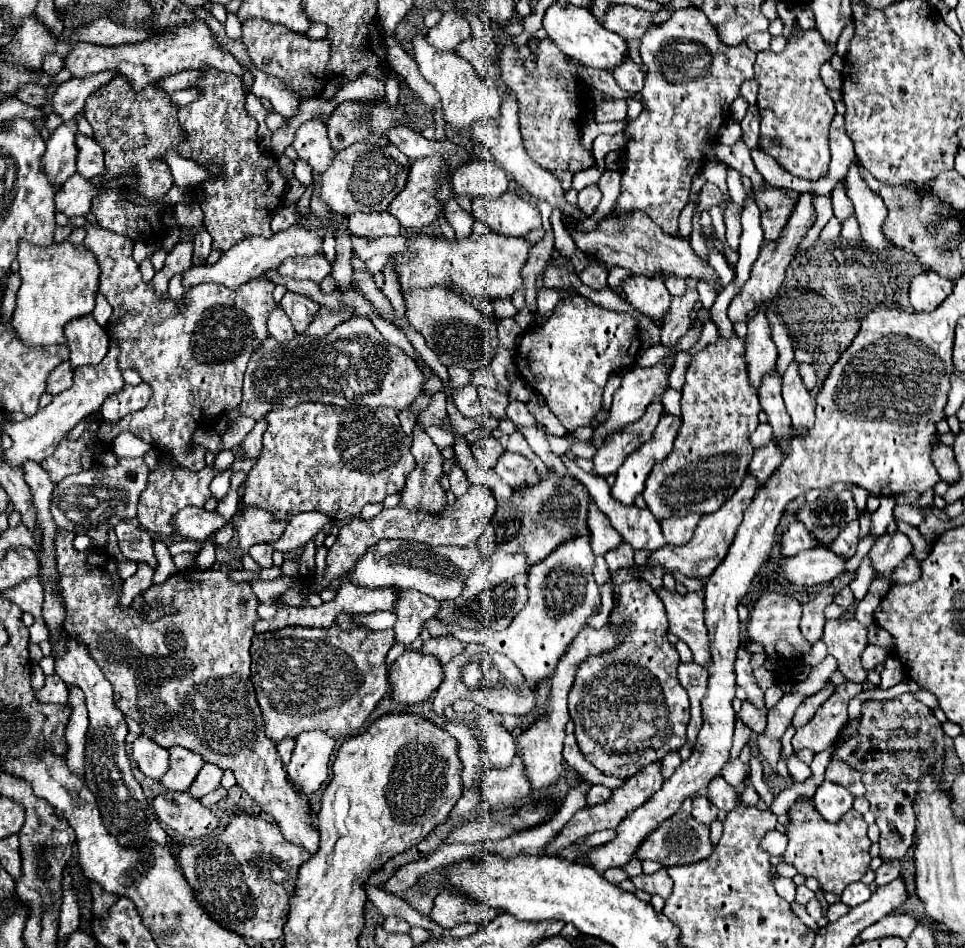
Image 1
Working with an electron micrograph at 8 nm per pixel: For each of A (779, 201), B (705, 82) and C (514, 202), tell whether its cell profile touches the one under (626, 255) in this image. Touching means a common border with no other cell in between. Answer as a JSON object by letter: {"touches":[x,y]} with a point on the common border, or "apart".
{"A":"apart","B":{"touches":[652,220]},"C":"apart"}

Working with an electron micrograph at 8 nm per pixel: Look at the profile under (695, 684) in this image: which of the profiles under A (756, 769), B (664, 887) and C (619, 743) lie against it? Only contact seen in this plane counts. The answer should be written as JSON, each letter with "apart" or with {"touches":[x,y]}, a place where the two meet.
{"A":"apart","B":"apart","C":{"touches":[688,698]}}

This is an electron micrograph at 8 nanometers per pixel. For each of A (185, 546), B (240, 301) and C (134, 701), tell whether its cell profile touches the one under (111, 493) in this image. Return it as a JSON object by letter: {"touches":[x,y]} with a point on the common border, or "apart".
{"A":"apart","B":{"touches":[77,471]},"C":{"touches":[66,530]}}

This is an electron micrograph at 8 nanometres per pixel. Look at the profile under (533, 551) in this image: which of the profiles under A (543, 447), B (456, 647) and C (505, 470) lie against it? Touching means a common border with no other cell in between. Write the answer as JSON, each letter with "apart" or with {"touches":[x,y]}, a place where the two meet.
{"A":{"touches":[557,472]},"B":"apart","C":{"touches":[527,485]}}

